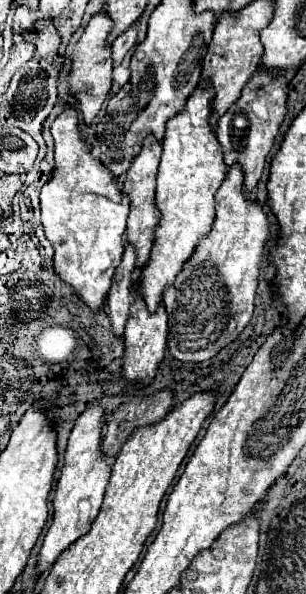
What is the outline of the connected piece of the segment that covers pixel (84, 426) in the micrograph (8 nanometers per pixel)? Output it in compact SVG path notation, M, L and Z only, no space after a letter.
M90 403L90 407L86 407L86 411L78 417L78 423L74 423L74 429L70 433L68 447L66 447L66 461L60 471L60 479L52 501L54 519L44 537L44 545L38 557L38 571L44 571L48 565L52 565L58 559L58 555L70 543L86 535L90 531L90 523L96 519L100 511L104 491L112 471L102 447L102 425L104 425L104 409L100 407L100 403Z

